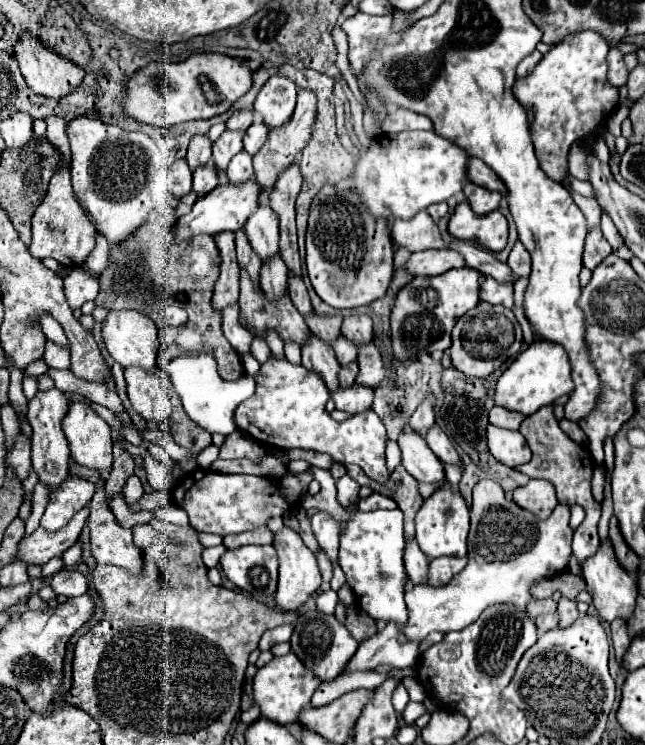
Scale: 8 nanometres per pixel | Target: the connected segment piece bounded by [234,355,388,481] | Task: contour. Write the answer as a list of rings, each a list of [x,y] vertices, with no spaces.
[[[270,355],[268,363],[260,367],[256,377],[256,393],[246,399],[234,413],[236,425],[242,431],[254,435],[260,443],[274,445],[284,451],[294,447],[314,449],[318,453],[328,453],[336,463],[360,465],[364,473],[374,481],[386,477],[388,471],[384,449],[388,435],[384,423],[378,419],[378,415],[374,415],[372,409],[338,423],[328,415],[324,407],[328,397],[330,393],[316,373],[306,371],[302,365],[292,365],[286,359],[278,361],[274,355]]]

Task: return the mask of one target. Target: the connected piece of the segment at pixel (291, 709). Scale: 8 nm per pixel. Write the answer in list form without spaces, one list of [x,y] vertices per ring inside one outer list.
[[[288,653],[284,657],[274,657],[262,669],[258,669],[252,685],[254,703],[260,707],[262,717],[280,725],[292,725],[298,719],[298,713],[310,705],[310,697],[318,685],[320,681],[300,663],[300,659],[294,653]]]

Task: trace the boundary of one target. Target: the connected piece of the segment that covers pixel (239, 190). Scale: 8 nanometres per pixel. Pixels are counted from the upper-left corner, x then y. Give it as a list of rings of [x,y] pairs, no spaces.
[[[248,181],[248,183],[242,183],[242,185],[222,185],[222,187],[216,187],[212,189],[206,197],[200,197],[192,211],[182,215],[176,225],[174,225],[174,237],[172,237],[172,243],[174,245],[180,245],[180,243],[186,243],[190,239],[194,239],[196,235],[218,235],[220,231],[238,231],[244,227],[246,219],[250,217],[250,213],[256,211],[258,207],[258,195],[260,195],[260,187],[256,181]]]

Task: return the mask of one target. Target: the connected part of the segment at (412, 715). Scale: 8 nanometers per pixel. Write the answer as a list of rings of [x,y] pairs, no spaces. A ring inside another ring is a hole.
[[[408,703],[406,705],[406,709],[404,709],[404,713],[402,713],[402,717],[404,717],[404,721],[408,723],[408,725],[412,725],[420,715],[424,715],[424,713],[428,713],[426,711],[426,707],[424,707],[424,703]]]

